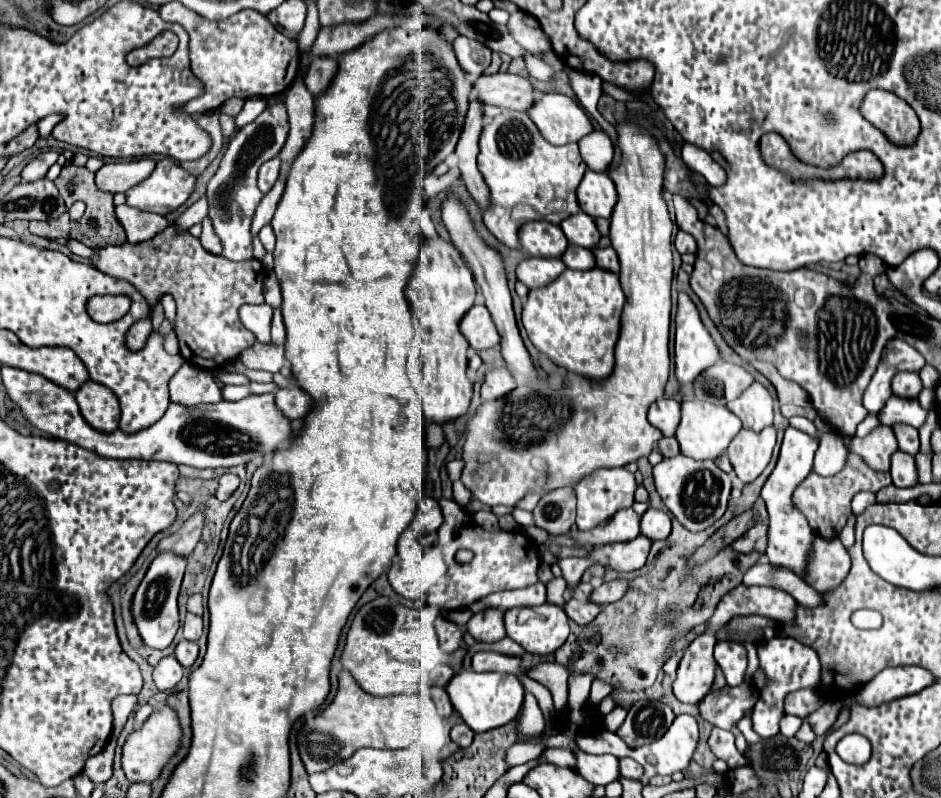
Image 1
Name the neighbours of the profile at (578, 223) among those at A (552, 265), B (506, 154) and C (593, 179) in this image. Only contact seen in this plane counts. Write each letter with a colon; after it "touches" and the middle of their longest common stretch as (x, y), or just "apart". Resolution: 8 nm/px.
A: apart
B: touches (568, 217)
C: touches (587, 214)

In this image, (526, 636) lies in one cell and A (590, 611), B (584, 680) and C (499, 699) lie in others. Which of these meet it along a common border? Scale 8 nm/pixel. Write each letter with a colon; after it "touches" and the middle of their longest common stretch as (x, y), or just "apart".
A: touches (565, 613)
B: apart
C: apart

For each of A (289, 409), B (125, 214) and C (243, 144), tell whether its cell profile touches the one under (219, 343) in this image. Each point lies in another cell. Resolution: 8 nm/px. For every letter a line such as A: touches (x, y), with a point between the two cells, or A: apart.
A: apart
B: touches (150, 239)
C: touches (234, 260)

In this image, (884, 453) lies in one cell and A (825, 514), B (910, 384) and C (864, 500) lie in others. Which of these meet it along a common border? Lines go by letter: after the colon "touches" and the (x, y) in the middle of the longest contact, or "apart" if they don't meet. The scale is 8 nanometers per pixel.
A: touches (867, 463)
B: apart
C: apart

